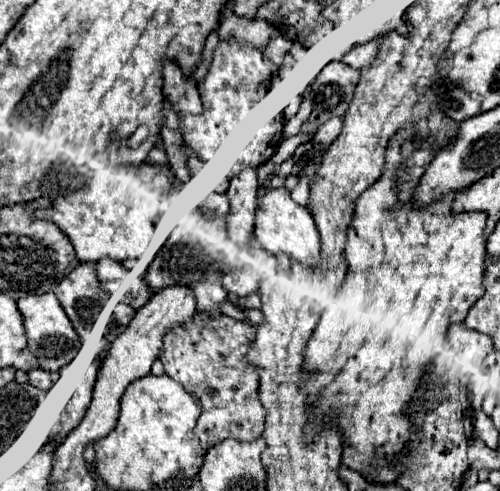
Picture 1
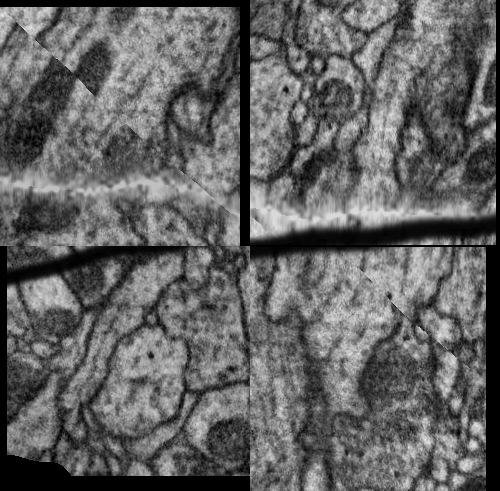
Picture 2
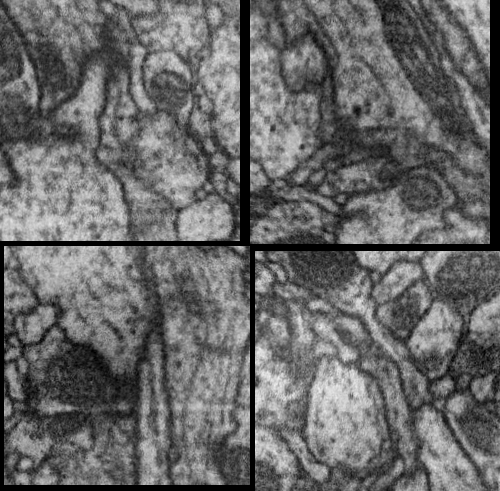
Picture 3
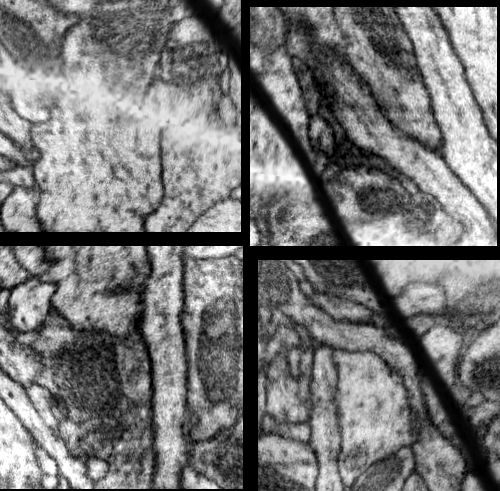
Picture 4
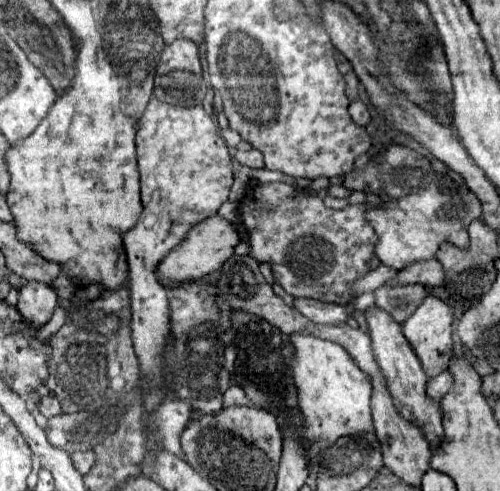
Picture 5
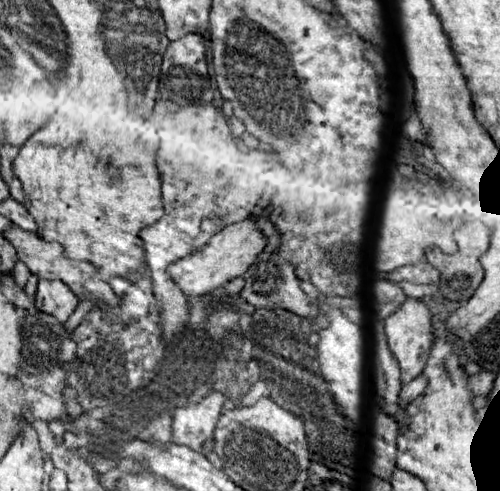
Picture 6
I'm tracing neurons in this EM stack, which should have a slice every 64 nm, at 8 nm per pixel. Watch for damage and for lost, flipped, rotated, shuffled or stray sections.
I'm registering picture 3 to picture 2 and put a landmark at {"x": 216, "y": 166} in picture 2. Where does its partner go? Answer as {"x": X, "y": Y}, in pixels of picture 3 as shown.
{"x": 277, "y": 144}

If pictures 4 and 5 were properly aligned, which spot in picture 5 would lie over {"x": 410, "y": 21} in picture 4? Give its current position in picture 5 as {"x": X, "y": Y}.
{"x": 443, "y": 23}

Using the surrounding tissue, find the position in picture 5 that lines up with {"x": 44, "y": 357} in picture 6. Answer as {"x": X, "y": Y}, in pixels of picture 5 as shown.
{"x": 28, "y": 356}

